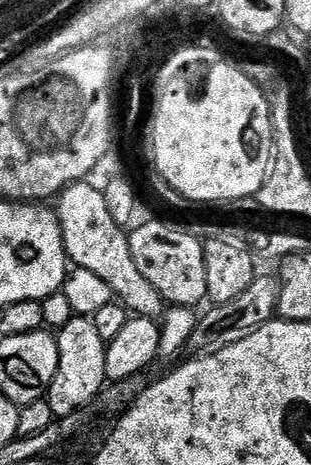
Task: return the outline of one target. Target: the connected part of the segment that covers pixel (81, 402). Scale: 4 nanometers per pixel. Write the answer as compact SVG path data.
M73 316L67 327L56 330L55 336L59 347L59 371L55 371L55 379L51 379L47 399L51 403L54 418L58 418L81 413L92 401L100 398L107 385L107 343L99 336L92 317Z

